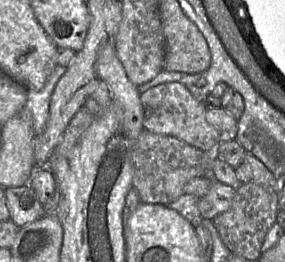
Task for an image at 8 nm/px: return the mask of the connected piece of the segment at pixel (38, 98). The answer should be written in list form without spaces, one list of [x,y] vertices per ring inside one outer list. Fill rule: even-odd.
[[[57,65],[42,89],[28,91],[26,107],[32,115],[33,128],[36,135],[40,134],[46,126],[51,96],[55,86],[66,71],[67,67]]]

